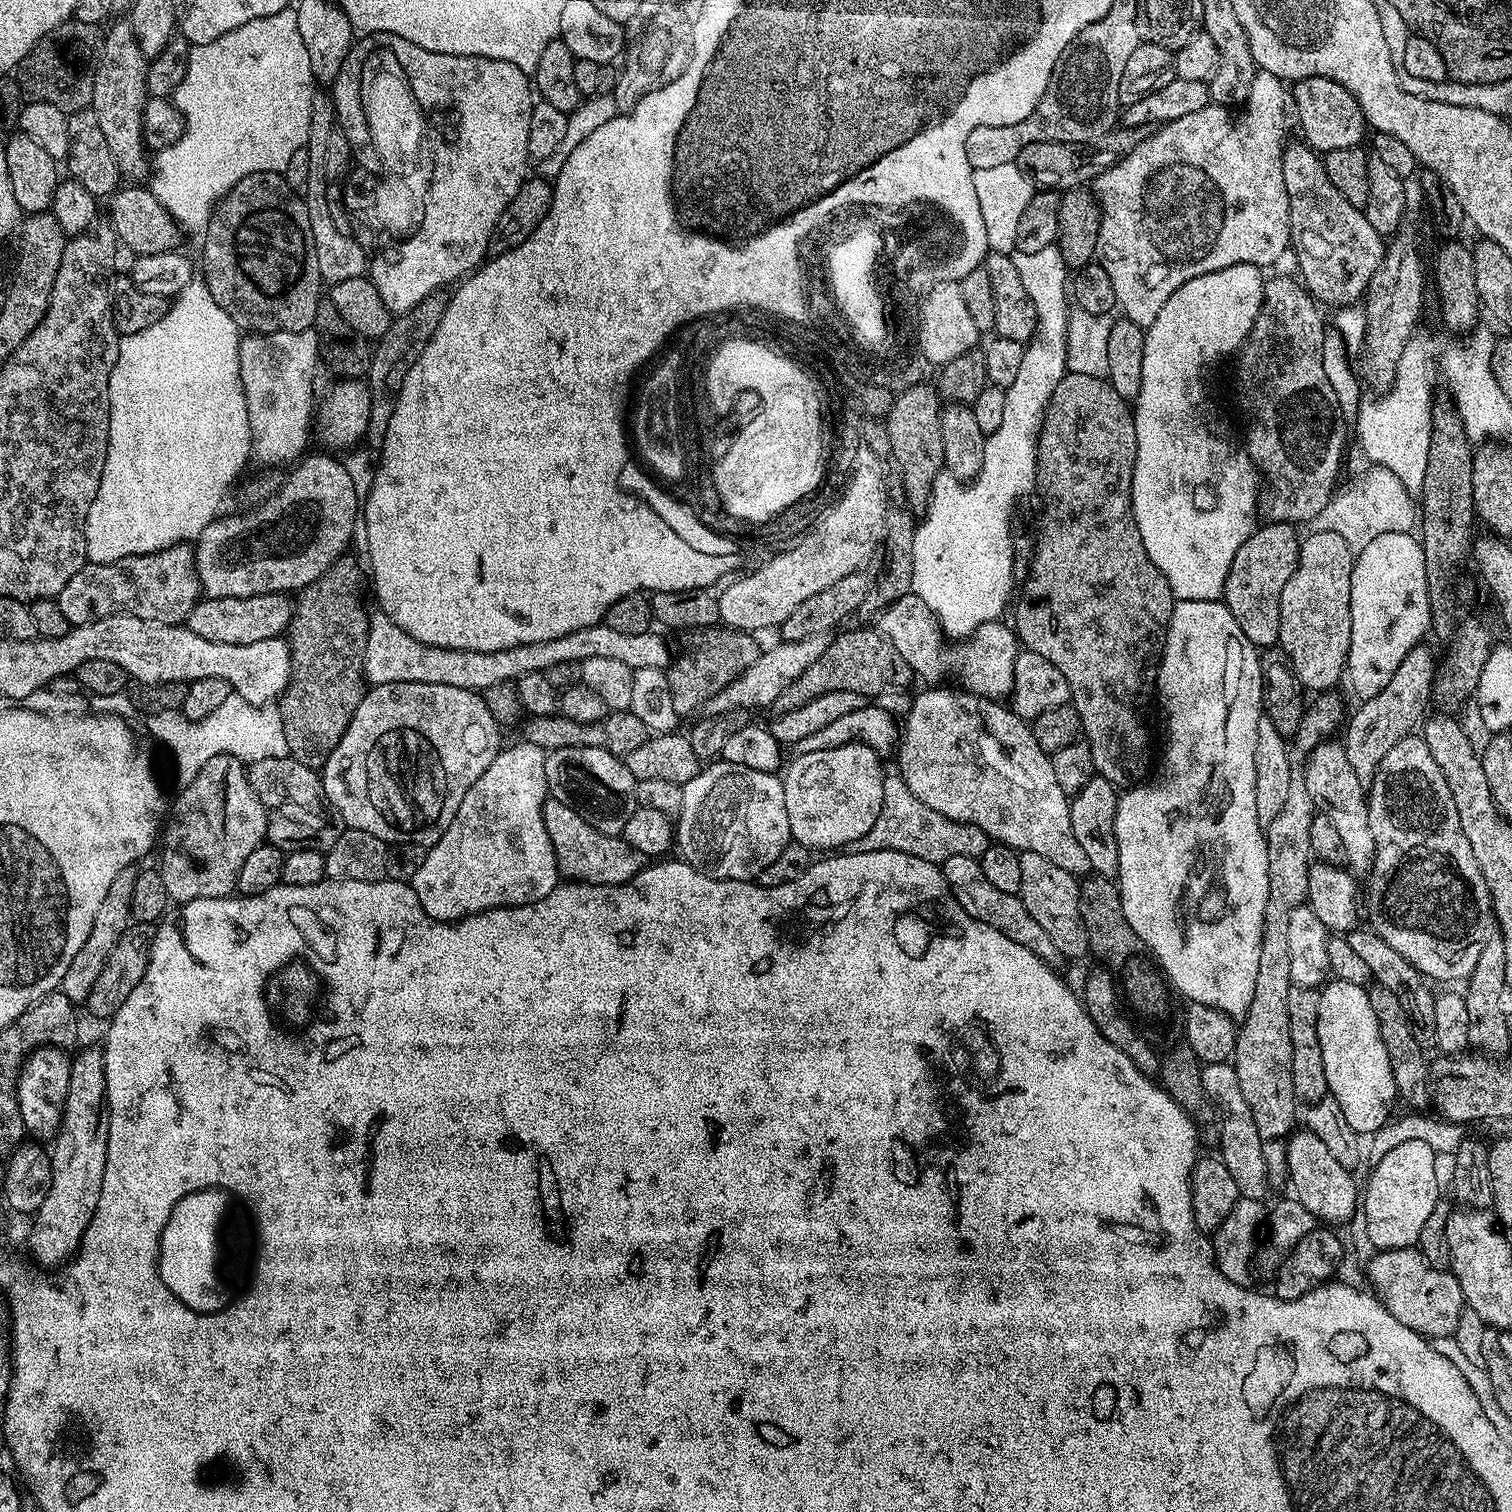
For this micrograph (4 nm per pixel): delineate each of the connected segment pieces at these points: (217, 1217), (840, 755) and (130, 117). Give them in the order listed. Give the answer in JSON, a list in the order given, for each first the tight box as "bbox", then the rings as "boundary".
[{"bbox":[152,1180,260,1320],"boundary":[[[220,1180],[176,1196],[164,1224],[160,1224],[152,1268],[156,1268],[156,1280],[164,1284],[164,1292],[184,1312],[192,1312],[200,1320],[228,1316],[232,1308],[240,1308],[248,1300],[248,1292],[256,1284],[256,1272],[260,1272],[260,1220],[256,1220],[252,1204]]]},{"bbox":[782,743,886,854],"boundary":[[[858,743],[795,757],[788,773],[782,776],[792,840],[820,854],[855,845],[862,834],[874,826],[874,818],[878,818],[878,810],[882,810],[886,769],[880,765],[880,760],[881,753]]]},{"bbox":[90,19,150,182],"boundary":[[[113,19],[107,25],[108,33],[102,36],[98,49],[98,63],[94,74],[94,94],[90,105],[92,112],[98,114],[98,123],[102,125],[102,134],[110,145],[110,154],[118,162],[121,177],[132,182],[140,182],[150,172],[150,156],[144,147],[142,134],[142,114],[148,95],[149,57],[142,54],[138,38],[134,38],[131,19]]]}]

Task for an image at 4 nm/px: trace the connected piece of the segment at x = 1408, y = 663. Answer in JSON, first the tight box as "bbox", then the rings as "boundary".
{"bbox":[1342,642,1438,786],"boundary":[[[1424,642],[1414,645],[1410,654],[1402,658],[1398,670],[1394,670],[1390,682],[1386,682],[1386,686],[1382,686],[1382,690],[1378,690],[1374,698],[1363,701],[1359,705],[1360,709],[1353,716],[1351,713],[1347,717],[1346,727],[1342,732],[1346,762],[1350,762],[1354,774],[1358,774],[1358,778],[1366,786],[1372,783],[1382,758],[1386,758],[1386,753],[1394,746],[1398,746],[1402,738],[1409,736],[1415,729],[1412,727],[1416,723],[1417,727],[1429,711],[1427,708],[1428,704],[1430,708],[1432,684],[1436,680],[1438,664],[1435,659],[1432,661],[1432,652],[1426,645],[1427,643]]]}

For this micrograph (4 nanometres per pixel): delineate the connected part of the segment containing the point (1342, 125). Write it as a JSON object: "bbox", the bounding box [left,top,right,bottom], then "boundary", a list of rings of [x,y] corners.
{"bbox":[1290,76,1366,154],"boundary":[[[1311,76],[1305,80],[1295,81],[1290,88],[1290,104],[1296,107],[1296,120],[1300,123],[1303,143],[1313,152],[1323,154],[1330,150],[1346,150],[1357,147],[1366,133],[1366,121],[1362,106],[1338,82],[1321,76]]]}

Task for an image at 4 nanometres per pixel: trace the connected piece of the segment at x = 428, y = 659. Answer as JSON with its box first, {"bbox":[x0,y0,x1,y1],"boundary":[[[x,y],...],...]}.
{"bbox":[364,610,670,694],"boundary":[[[376,610],[371,613],[368,621],[368,637],[364,647],[364,679],[369,685],[389,684],[390,682],[422,682],[434,686],[458,686],[458,690],[470,690],[483,694],[490,686],[513,683],[518,678],[522,678],[522,674],[544,673],[546,669],[558,662],[579,662],[586,658],[615,658],[633,670],[638,668],[667,669],[670,663],[668,644],[656,633],[656,630],[649,630],[642,634],[621,634],[610,625],[601,622],[589,628],[574,630],[570,634],[562,634],[562,638],[550,638],[550,642],[530,642],[526,646],[514,646],[510,650],[494,650],[493,652],[450,650],[438,646],[426,646],[422,642],[410,638],[410,634],[406,634],[406,630],[402,630],[402,626],[395,624],[384,612]]]}

